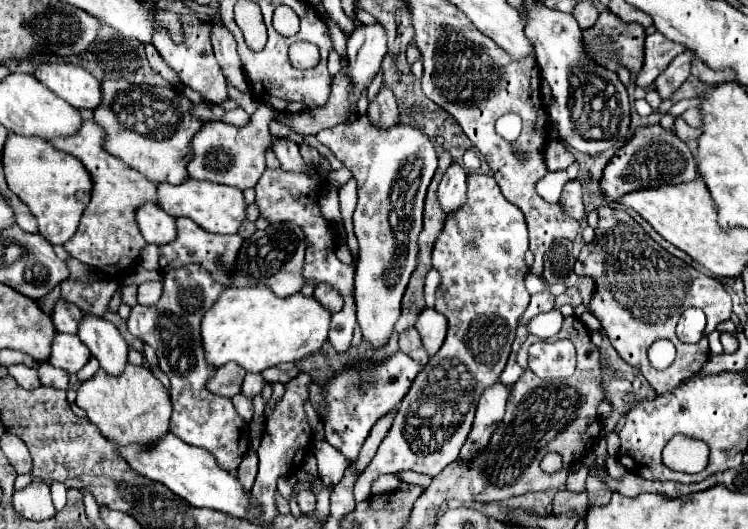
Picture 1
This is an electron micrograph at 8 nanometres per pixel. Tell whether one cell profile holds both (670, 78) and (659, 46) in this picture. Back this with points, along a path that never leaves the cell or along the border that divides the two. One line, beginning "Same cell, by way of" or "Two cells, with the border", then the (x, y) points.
Two cells, with the border (654, 83), (656, 78), (666, 70), (667, 65), (670, 65), (670, 62), (676, 56), (685, 52), (685, 49)

